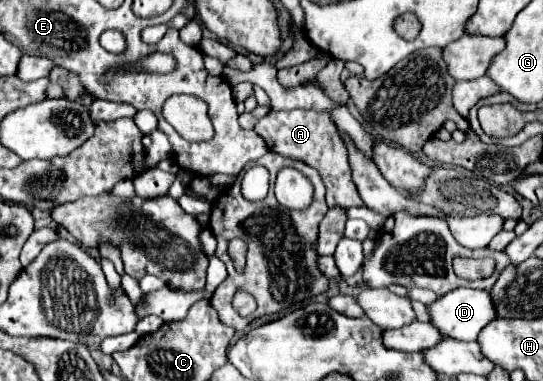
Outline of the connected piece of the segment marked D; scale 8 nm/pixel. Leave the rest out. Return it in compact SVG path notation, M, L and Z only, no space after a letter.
M458 287L440 297L430 307L432 323L446 337L460 341L476 341L478 333L496 319L496 307L490 291Z

